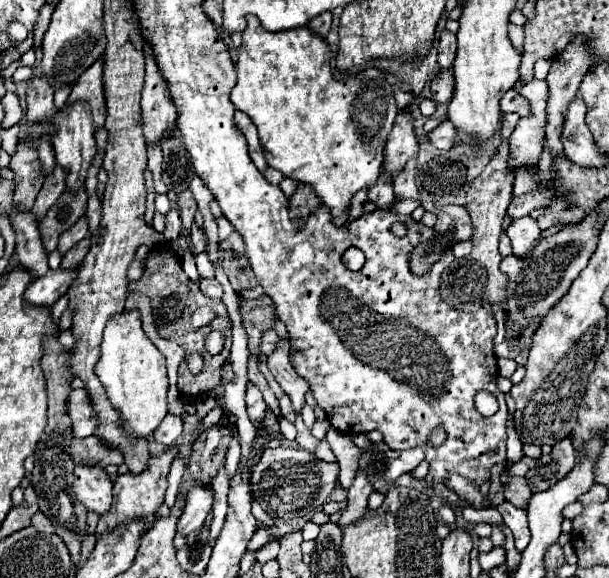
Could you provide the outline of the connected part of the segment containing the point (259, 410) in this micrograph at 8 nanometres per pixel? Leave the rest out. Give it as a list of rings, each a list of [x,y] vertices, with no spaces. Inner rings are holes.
[[[248,382],[248,390],[246,390],[246,408],[248,408],[248,416],[250,416],[252,424],[260,426],[268,406],[266,406],[266,402],[262,398],[262,392],[252,382]]]

